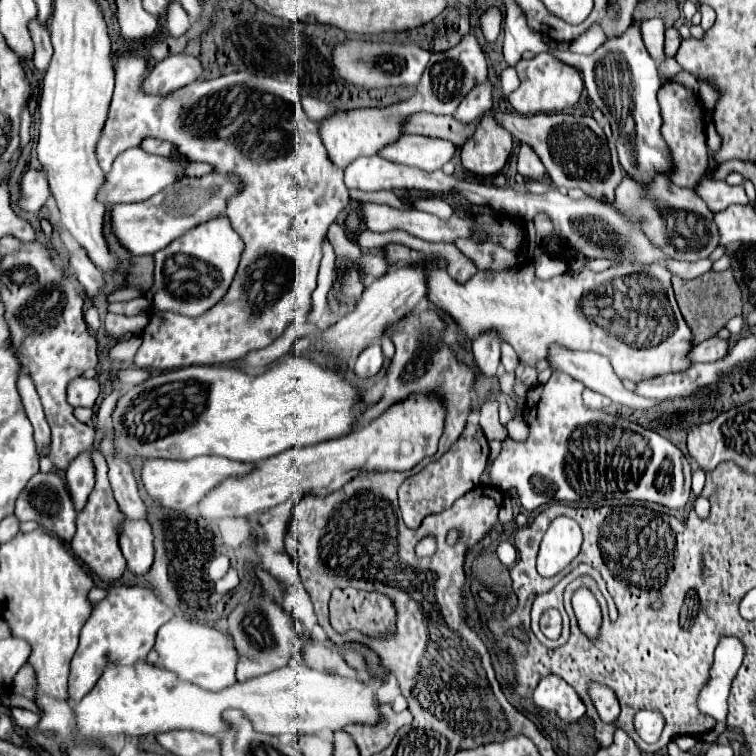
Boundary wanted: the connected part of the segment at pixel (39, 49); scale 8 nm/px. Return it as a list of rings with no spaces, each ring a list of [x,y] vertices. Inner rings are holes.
[[[32,21],[30,31],[32,31],[34,47],[36,47],[34,67],[36,67],[36,71],[46,73],[46,69],[48,69],[48,65],[50,65],[50,59],[52,59],[52,43],[50,43],[48,29],[46,29],[46,27],[40,27],[38,21]]]

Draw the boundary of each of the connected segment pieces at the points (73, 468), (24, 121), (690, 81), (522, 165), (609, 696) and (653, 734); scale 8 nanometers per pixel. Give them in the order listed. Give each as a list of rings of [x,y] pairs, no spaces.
[[[80,455],[80,459],[74,459],[70,463],[70,467],[64,473],[72,503],[76,511],[82,511],[90,491],[94,489],[94,467],[92,461],[88,459],[88,455]]]
[[[24,107],[22,115],[20,115],[20,149],[26,147],[26,143],[30,141],[30,123],[32,123],[32,115],[30,109]]]
[[[680,72],[676,74],[672,80],[685,85],[689,89],[693,90],[696,94],[699,92],[699,83],[697,79],[688,72]]]
[[[522,143],[520,151],[518,151],[518,171],[524,177],[532,177],[532,179],[536,179],[540,183],[548,183],[550,181],[550,177],[546,173],[546,167],[542,165],[540,157],[526,143]]]
[[[590,683],[589,693],[599,717],[609,718],[608,723],[612,723],[620,713],[619,701],[614,695],[614,691],[602,683]]]
[[[642,709],[634,715],[634,729],[646,743],[656,743],[664,729],[664,717],[658,711]]]

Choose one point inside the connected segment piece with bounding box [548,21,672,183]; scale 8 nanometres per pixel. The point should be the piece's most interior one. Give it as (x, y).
(622, 80)

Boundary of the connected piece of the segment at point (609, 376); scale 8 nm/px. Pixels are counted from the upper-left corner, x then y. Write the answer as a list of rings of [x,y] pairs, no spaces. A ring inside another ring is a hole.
[[[550,345],[548,349],[548,357],[546,357],[548,365],[552,371],[562,371],[562,373],[568,373],[570,377],[574,377],[576,381],[584,383],[588,389],[596,391],[596,393],[602,393],[606,397],[610,397],[614,403],[620,403],[620,405],[626,405],[626,407],[632,407],[636,411],[646,411],[650,407],[654,407],[658,401],[654,399],[642,399],[642,397],[636,397],[634,393],[630,393],[628,389],[622,387],[620,379],[614,375],[612,371],[612,365],[608,363],[608,359],[604,359],[602,355],[596,355],[596,353],[586,353],[586,351],[572,351],[572,349],[566,349],[566,347],[560,347],[560,345]]]

